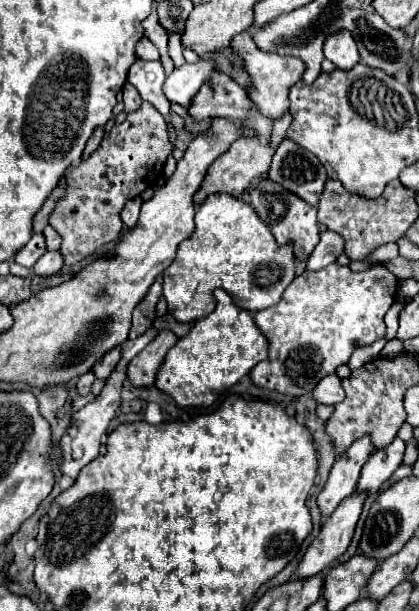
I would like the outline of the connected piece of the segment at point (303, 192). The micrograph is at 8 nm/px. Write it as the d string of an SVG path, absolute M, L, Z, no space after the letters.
M282 140L276 149L268 178L282 184L288 192L296 194L310 206L318 204L320 192L328 180L324 166L314 154L294 142Z

